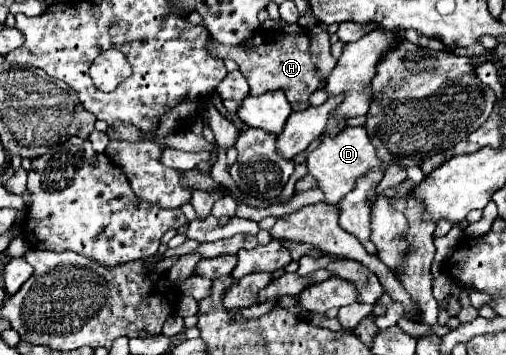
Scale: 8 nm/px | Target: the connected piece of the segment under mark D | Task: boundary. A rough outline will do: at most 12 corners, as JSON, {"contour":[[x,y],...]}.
{"contour":[[364,127],[324,135],[308,173],[326,203],[380,165]]}

